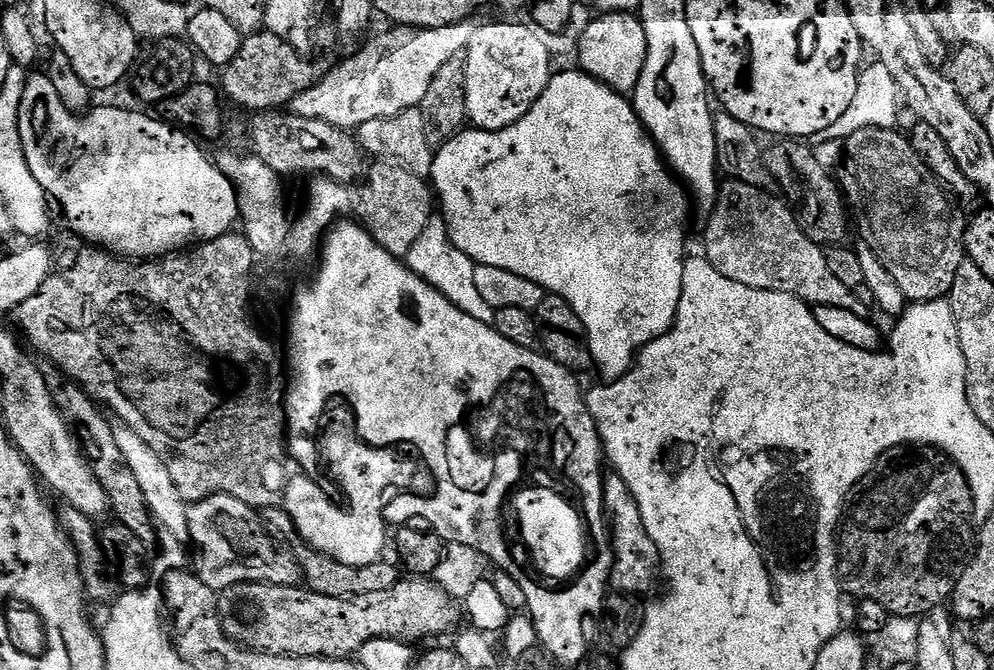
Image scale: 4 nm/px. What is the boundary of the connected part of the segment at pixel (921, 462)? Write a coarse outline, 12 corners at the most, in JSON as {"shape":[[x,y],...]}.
{"shape":[[891,448],[838,529],[845,593],[893,617],[951,597],[974,544],[963,470]]}

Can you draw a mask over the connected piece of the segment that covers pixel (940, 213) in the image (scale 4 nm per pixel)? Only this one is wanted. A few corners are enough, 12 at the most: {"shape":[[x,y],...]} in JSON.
{"shape":[[900,130],[846,148],[905,301],[951,293],[965,213]]}

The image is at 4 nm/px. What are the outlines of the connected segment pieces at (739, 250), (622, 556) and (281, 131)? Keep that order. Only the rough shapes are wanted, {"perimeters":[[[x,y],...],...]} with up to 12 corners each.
{"perimeters":[[[725,179],[703,255],[730,282],[869,318],[779,195]],[[604,476],[611,591],[644,598],[661,567],[642,510]],[[290,110],[259,113],[251,151],[281,178],[356,182],[351,131]]]}

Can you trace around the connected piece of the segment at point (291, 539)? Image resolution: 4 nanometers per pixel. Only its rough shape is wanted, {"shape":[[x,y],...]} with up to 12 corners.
{"shape":[[282,506],[261,509],[265,530],[323,596],[390,590],[397,565],[343,566],[309,547]]}

